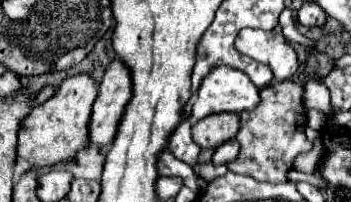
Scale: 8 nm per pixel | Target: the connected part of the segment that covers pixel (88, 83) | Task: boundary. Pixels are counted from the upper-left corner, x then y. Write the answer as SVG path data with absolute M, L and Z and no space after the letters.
M74 74L66 78L50 100L32 106L30 114L22 120L18 130L18 156L26 158L32 168L52 168L62 162L72 162L78 148L86 146L88 120L96 96L98 82L90 74Z

